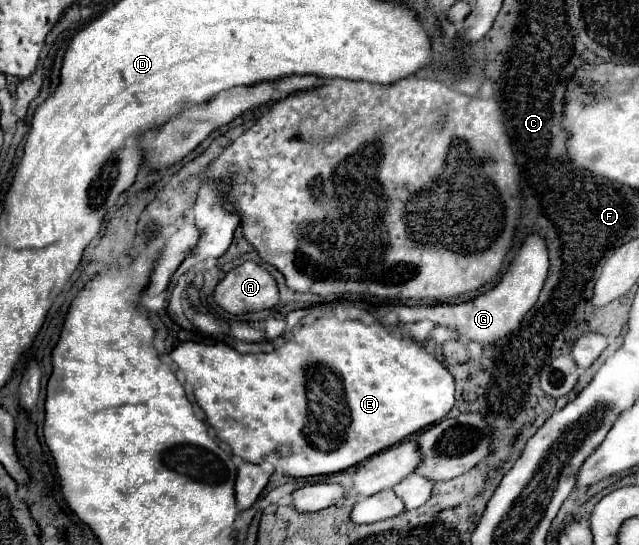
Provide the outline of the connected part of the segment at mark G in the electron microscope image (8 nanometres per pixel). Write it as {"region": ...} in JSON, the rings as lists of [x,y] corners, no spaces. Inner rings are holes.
{"region":[[[529,232],[525,236],[525,240],[521,242],[519,254],[515,254],[513,262],[501,274],[499,282],[491,290],[479,294],[477,298],[473,298],[469,302],[461,302],[461,304],[395,306],[395,312],[397,312],[399,322],[403,322],[403,324],[427,318],[435,324],[447,324],[447,326],[457,328],[459,334],[469,338],[471,342],[489,346],[489,344],[495,344],[495,340],[499,340],[501,336],[507,336],[511,330],[515,330],[519,326],[519,322],[523,320],[523,316],[527,314],[527,310],[537,302],[537,296],[547,278],[547,268],[549,268],[549,260],[547,260],[545,240],[541,236],[537,236],[537,232]]]}

